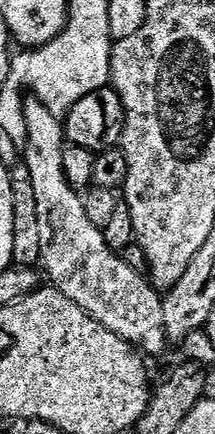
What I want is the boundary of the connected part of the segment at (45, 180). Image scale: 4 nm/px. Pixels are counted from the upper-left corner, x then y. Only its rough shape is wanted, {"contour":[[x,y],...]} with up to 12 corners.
{"contour":[[23,102],[23,165],[52,289],[142,355],[162,295],[87,220],[62,119]]}

